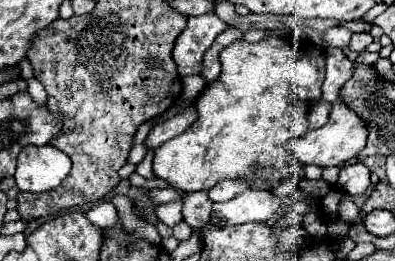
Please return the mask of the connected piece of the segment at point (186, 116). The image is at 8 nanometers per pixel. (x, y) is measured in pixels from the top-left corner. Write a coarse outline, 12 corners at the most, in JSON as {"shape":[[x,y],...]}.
{"shape":[[194,105],[156,125],[144,141],[148,149],[184,133],[196,119]]}

